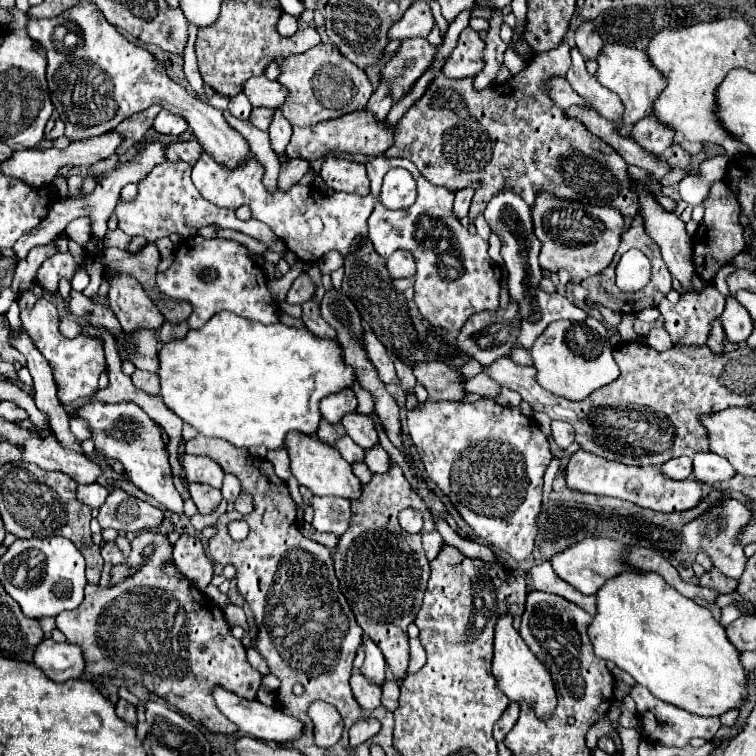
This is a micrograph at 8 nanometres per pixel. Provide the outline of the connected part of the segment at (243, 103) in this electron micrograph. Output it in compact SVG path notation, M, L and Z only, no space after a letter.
M240 92L238 96L230 98L230 102L234 102L234 116L240 118L240 120L246 120L250 116L250 110L252 110L252 104L248 102L248 98Z

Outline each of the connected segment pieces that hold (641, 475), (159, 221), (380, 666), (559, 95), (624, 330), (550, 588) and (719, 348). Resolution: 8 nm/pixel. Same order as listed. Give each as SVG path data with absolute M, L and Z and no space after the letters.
M578 450L570 456L564 478L570 490L588 492L588 494L600 494L600 496L614 496L628 500L632 504L638 504L642 508L650 508L656 512L680 512L694 508L700 502L702 490L698 480L670 480L664 474L660 474L658 466L626 466L622 462L606 460L596 454L588 454L584 450Z
M164 160L162 164L158 164L158 168L152 168L152 172L144 178L144 184L138 184L136 200L130 204L118 204L116 206L118 226L128 236L144 236L144 238L152 238L152 242L154 242L158 238L170 236L172 232L176 232L184 238L192 238L198 234L200 228L210 226L210 224L218 224L220 228L234 228L234 230L240 230L240 232L260 240L268 250L282 254L282 258L290 266L294 266L298 262L296 254L292 250L288 250L284 240L280 240L268 228L268 224L264 224L260 220L242 222L236 218L234 210L220 208L216 204L208 204L208 200L204 200L204 196L200 196L200 192L196 192L196 186L190 180L190 172L192 172L192 166L188 162L182 162L182 160L178 160L178 162Z
M372 640L364 642L364 650L366 650L366 660L364 660L360 672L362 672L364 678L382 686L384 684L384 674L386 674L386 660L384 660L380 648Z
M555 77L548 81L548 96L552 96L560 108L568 108L572 104L576 106L588 106L584 102L584 98L580 98L580 95L576 93L566 81L565 77Z
M624 314L622 316L621 323L618 325L617 329L621 333L622 339L625 342L634 341L638 338L638 335L633 329L634 321L637 319L636 314Z
M542 562L542 564L534 566L532 570L528 570L526 584L532 590L544 590L544 592L550 592L550 594L558 594L558 596L578 604L580 608L584 608L590 614L596 612L596 596L584 596L582 592L576 592L576 588L568 586L562 578L558 578L554 574L554 570L550 568L548 562Z
M716 320L716 324L712 324L712 332L708 338L708 346L712 348L712 352L716 354L724 354L724 328L720 326L720 322Z

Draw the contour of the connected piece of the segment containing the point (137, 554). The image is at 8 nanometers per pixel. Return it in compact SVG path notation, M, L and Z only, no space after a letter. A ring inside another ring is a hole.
M142 532L132 540L132 558L124 558L116 544L104 544L102 546L102 558L104 558L104 570L102 578L96 586L86 586L86 598L84 602L70 612L60 612L56 616L56 626L62 630L72 644L80 644L86 660L86 672L90 676L104 676L104 678L118 678L118 680L134 680L142 682L142 686L160 698L164 698L168 704L180 708L180 712L192 716L194 720L202 722L210 732L218 734L236 734L236 726L220 714L216 708L210 692L214 684L224 686L226 690L236 692L244 698L256 698L256 690L260 686L260 672L256 672L248 660L246 652L240 640L236 640L230 632L230 626L224 620L224 614L218 604L214 604L208 596L204 596L188 578L172 578L162 572L162 564L166 560L172 560L172 546L166 540L164 534L158 532ZM144 548L152 548L152 554L144 558ZM116 564L126 566L138 566L138 570L128 576L124 582L110 586L110 572Z

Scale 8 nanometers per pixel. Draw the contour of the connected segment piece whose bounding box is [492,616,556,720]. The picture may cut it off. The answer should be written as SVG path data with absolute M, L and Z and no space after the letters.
M502 616L496 624L496 636L494 636L494 662L492 662L492 674L498 682L498 688L508 696L510 702L526 702L532 704L532 710L540 720L546 720L552 716L552 708L556 706L556 692L552 678L544 664L532 656L532 650L524 644L520 634L512 626L512 616Z

